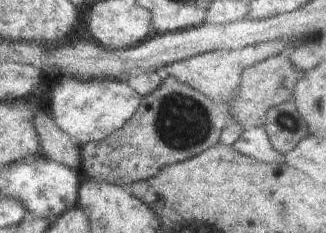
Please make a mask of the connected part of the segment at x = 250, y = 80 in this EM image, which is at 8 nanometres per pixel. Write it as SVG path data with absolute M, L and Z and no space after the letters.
M287 52L244 68L237 98L229 103L236 123L240 124L244 130L251 127L263 127L268 109L281 103L291 102L296 83L302 77L304 75L296 71L296 67L292 67Z

